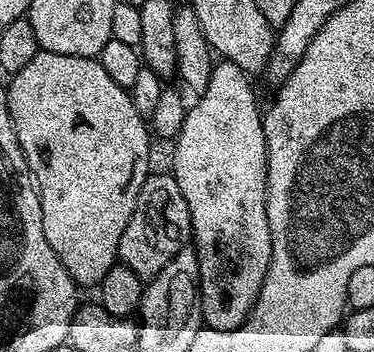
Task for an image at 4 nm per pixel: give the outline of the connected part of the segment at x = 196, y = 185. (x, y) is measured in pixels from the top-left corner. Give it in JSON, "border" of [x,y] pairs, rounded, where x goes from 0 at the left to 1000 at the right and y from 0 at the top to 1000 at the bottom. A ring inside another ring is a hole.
{"border":[[[586,168],[567,199],[567,222],[556,244],[527,276],[529,284],[497,318],[487,355],[476,364],[476,401],[465,409],[465,480],[460,497],[471,528],[481,528],[481,551],[492,551],[492,574],[503,574],[508,611],[508,656],[513,662],[513,702],[529,724],[529,764],[535,801],[529,824],[540,847],[540,918],[548,929],[578,938],[631,938],[679,878],[684,847],[695,835],[695,813],[717,778],[717,756],[727,733],[727,665],[717,642],[717,597],[711,594],[711,384],[701,366],[703,310],[690,310],[690,273],[668,241],[671,207],[642,199],[618,170]]]}

